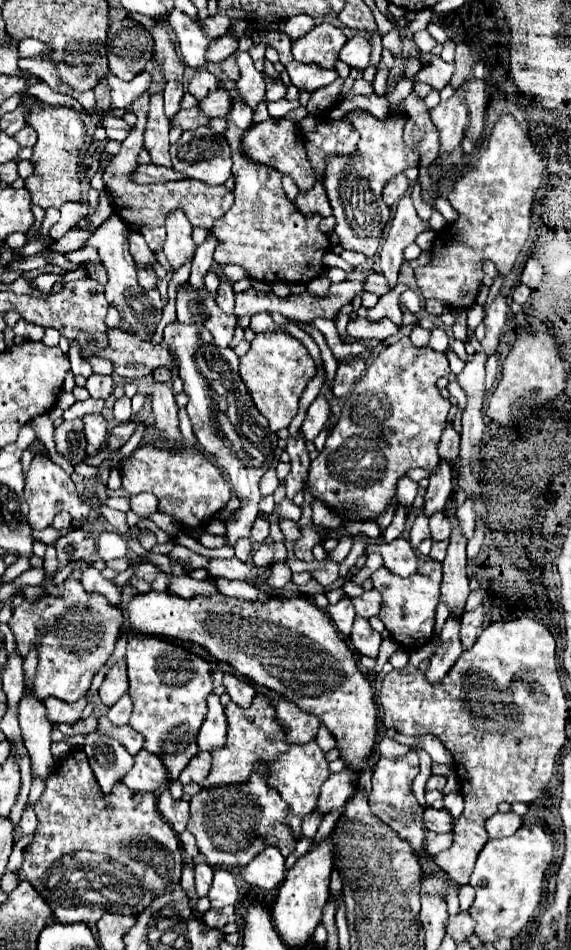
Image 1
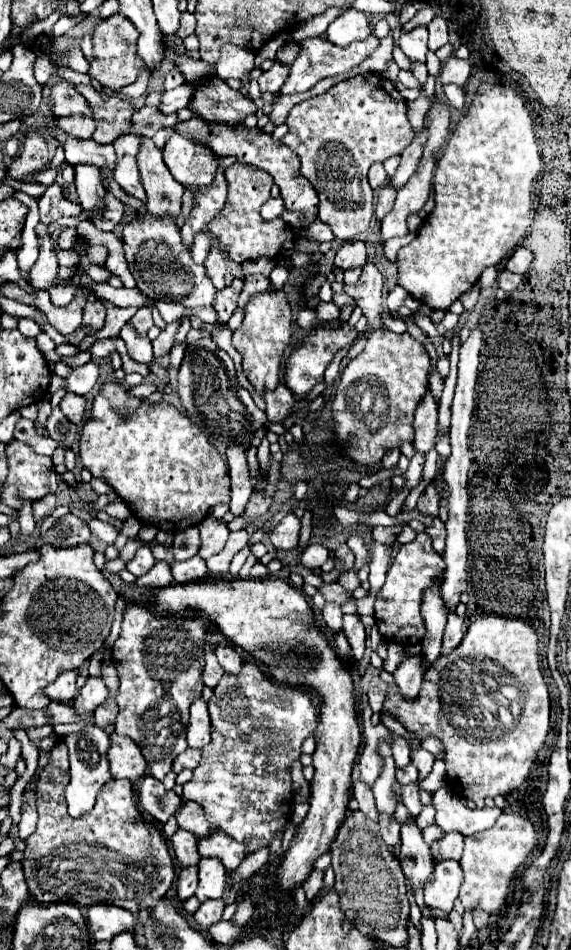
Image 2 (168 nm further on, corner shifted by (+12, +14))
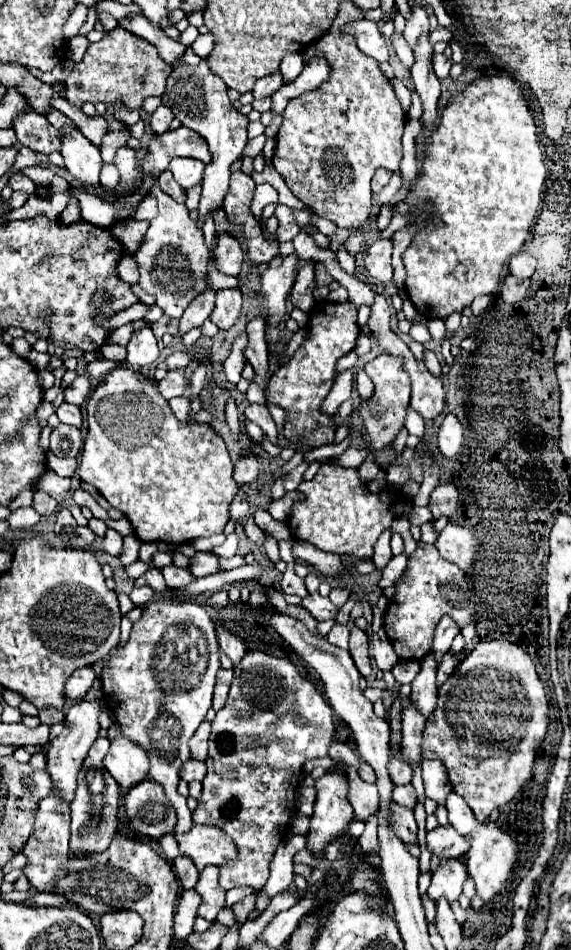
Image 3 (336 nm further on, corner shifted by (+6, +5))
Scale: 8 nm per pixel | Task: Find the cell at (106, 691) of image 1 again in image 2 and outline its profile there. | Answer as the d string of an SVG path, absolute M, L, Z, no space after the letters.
M89 676L85 686L79 690L77 698L73 700L73 708L83 714L83 712L93 712L99 704L103 704L107 698L107 686L101 678Z

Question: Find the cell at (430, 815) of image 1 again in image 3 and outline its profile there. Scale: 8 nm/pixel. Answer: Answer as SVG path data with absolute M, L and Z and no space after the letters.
M401 785L401 787L393 787L393 801L395 801L395 803L399 803L399 805L403 805L403 807L413 809L415 799L417 799L417 795L415 795L413 785Z

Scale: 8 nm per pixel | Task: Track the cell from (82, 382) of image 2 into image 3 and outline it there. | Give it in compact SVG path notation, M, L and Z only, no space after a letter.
M81 375L65 389L65 401L71 405L81 405L87 401L89 393L91 393L91 381L87 375Z

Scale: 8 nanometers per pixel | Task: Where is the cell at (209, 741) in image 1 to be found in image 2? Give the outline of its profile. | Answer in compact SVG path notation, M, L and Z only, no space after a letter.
M197 698L191 704L191 718L187 726L187 742L191 748L203 748L211 738L211 722L207 712L207 702Z

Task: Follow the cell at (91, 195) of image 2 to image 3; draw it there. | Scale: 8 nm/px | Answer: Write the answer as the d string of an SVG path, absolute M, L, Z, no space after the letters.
M73 129L71 133L61 131L61 155L65 169L83 185L95 187L99 183L101 171L101 155L99 149L89 143L81 131Z

